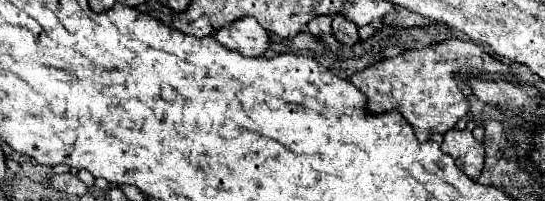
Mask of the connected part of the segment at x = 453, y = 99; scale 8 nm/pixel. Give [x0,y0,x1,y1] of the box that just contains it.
[351,40,509,142]

